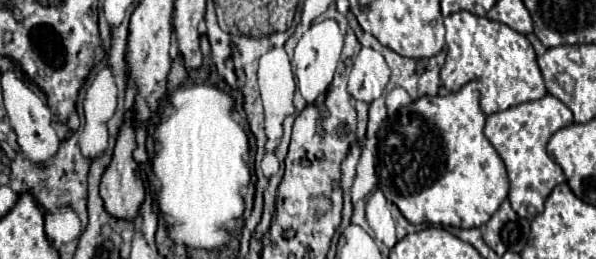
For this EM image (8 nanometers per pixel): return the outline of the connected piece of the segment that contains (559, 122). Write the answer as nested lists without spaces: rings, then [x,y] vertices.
[[[545,95],[537,101],[515,105],[487,117],[485,137],[497,149],[497,153],[501,155],[507,167],[509,181],[511,181],[509,201],[515,213],[519,213],[519,217],[531,221],[535,215],[539,215],[553,187],[565,181],[561,167],[547,155],[547,143],[555,131],[571,123],[573,123],[573,113],[553,95]]]

